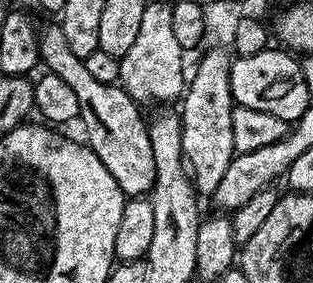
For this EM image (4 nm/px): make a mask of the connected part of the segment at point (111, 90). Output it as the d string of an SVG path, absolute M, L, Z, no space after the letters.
M54 24L41 31L38 39L40 62L49 73L60 76L75 90L80 100L78 118L86 129L85 141L94 155L112 172L112 180L121 188L127 199L149 195L156 180L156 160L152 156L152 140L147 119L142 119L139 103L135 102L121 85L100 84L88 72L85 58L75 56L67 43L61 25Z

